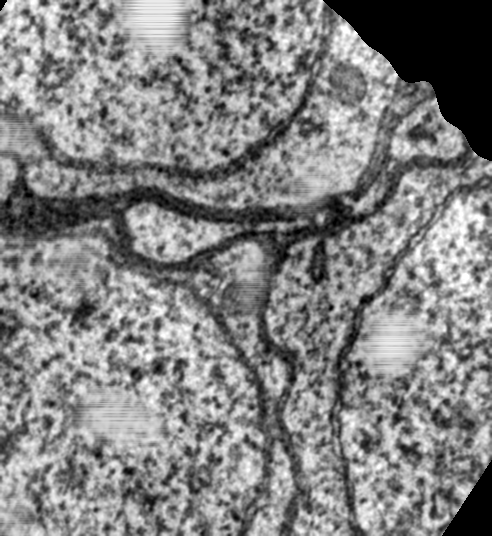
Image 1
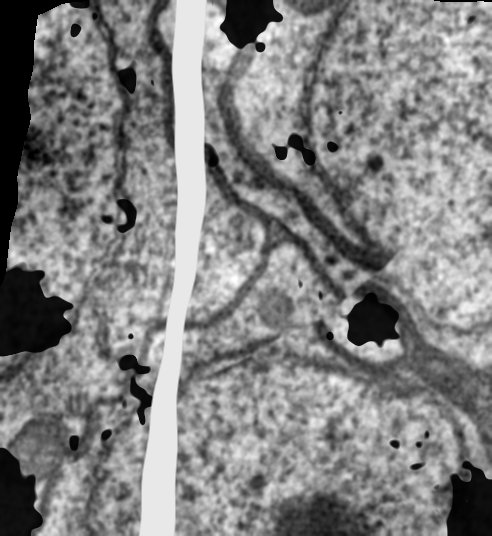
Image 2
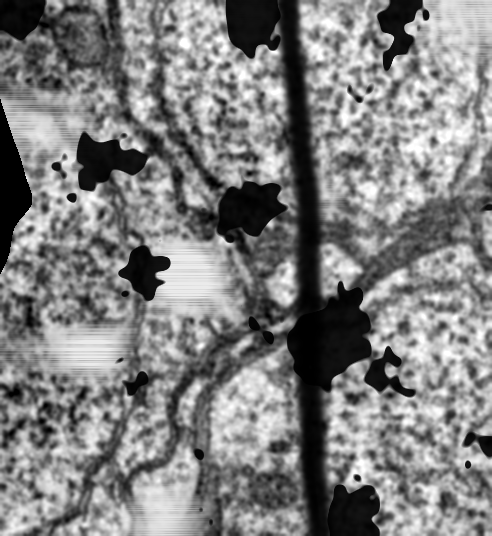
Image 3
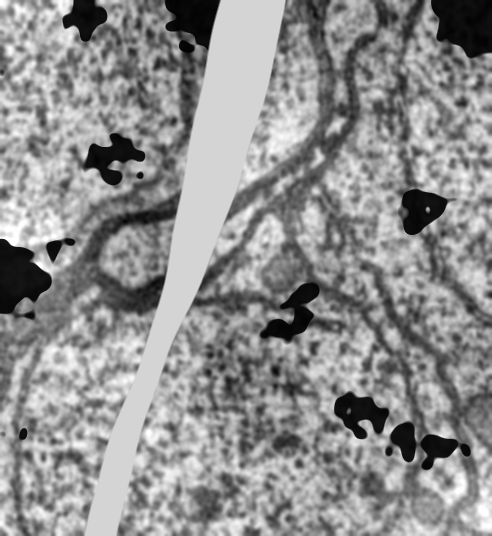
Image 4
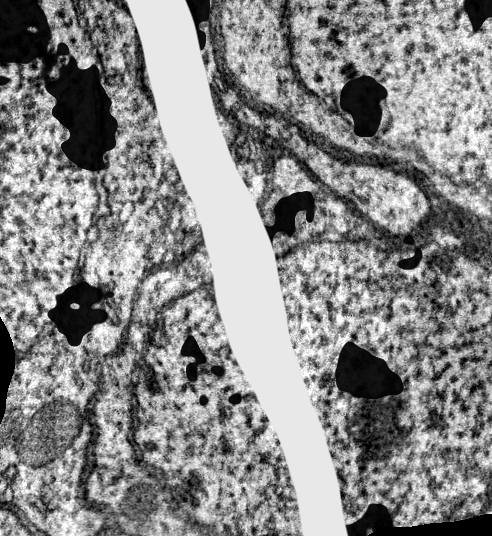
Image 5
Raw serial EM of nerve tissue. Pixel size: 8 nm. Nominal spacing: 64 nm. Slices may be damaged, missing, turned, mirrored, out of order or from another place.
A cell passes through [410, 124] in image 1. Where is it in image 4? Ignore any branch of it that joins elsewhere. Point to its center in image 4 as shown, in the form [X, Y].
[350, 14]

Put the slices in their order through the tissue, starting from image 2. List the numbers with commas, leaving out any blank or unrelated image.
2, 5, 4, 3, 1

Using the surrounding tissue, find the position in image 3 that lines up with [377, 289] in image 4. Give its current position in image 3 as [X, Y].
[184, 187]

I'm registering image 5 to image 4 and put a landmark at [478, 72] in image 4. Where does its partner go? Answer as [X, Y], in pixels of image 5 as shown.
[24, 87]

